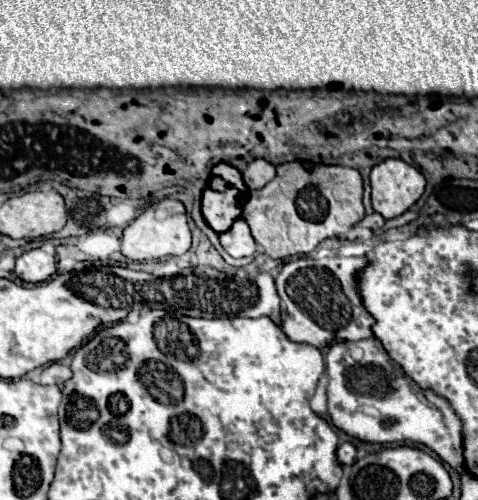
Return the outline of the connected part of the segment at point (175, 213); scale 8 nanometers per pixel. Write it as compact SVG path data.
M161 200L151 204L137 220L133 220L125 230L121 238L121 252L125 258L135 262L145 260L157 260L165 256L181 256L191 248L191 232L187 226L185 206L179 200Z

